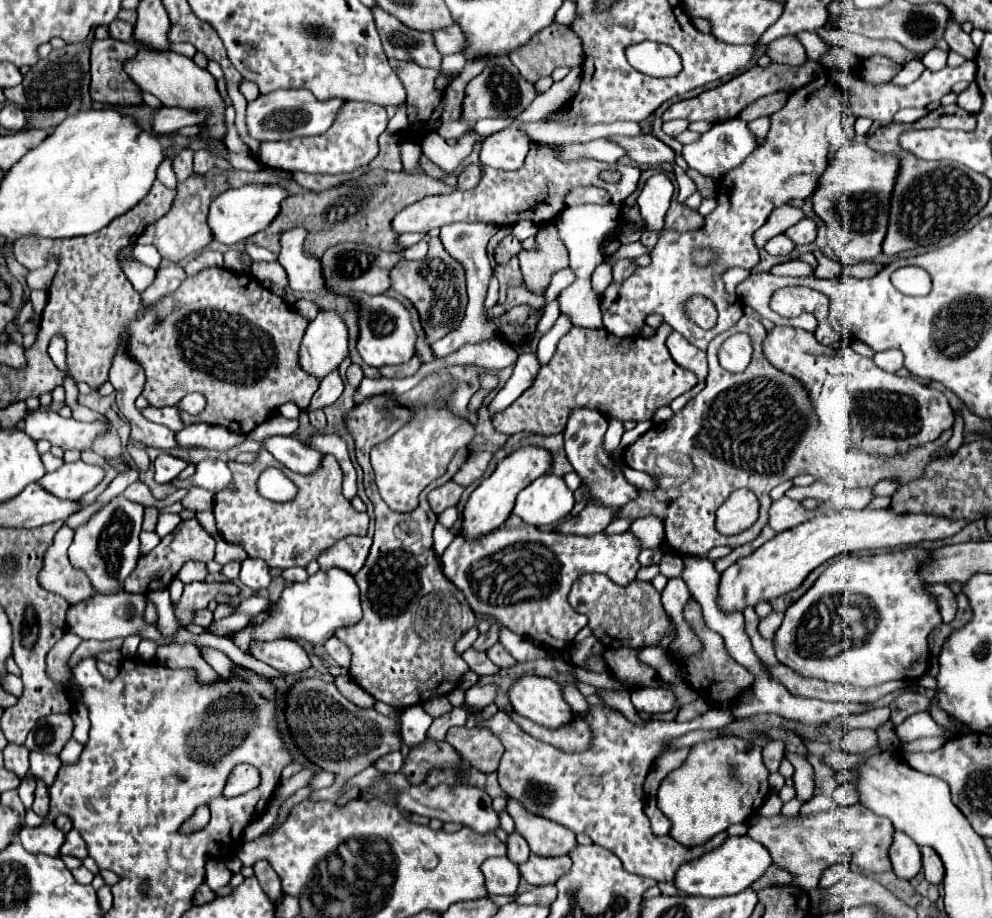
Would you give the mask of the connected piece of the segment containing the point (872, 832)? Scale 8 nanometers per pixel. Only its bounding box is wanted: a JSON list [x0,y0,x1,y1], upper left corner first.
[748,804,894,892]

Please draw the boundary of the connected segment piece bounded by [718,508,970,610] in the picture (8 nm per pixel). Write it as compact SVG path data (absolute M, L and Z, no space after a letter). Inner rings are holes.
M882 508L882 510L828 510L828 512L820 512L814 518L782 532L776 534L772 540L768 540L766 544L762 544L754 554L740 558L736 564L728 566L722 572L722 582L720 582L720 596L718 602L724 610L744 610L746 606L756 606L760 600L774 600L776 596L782 596L786 592L796 590L804 578L822 562L836 558L840 554L848 554L848 552L858 552L858 550L876 550L876 548L894 548L894 546L916 546L920 542L926 540L944 540L954 536L956 532L960 532L964 526L968 526L970 522L964 520L952 520L952 518L944 518L944 516L934 516L934 514L896 514L890 508Z

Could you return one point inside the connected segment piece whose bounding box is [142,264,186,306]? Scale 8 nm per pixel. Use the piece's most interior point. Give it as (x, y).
(168, 278)

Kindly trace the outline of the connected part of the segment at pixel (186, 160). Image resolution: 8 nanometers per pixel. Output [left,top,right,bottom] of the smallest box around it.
[172,150,192,182]

